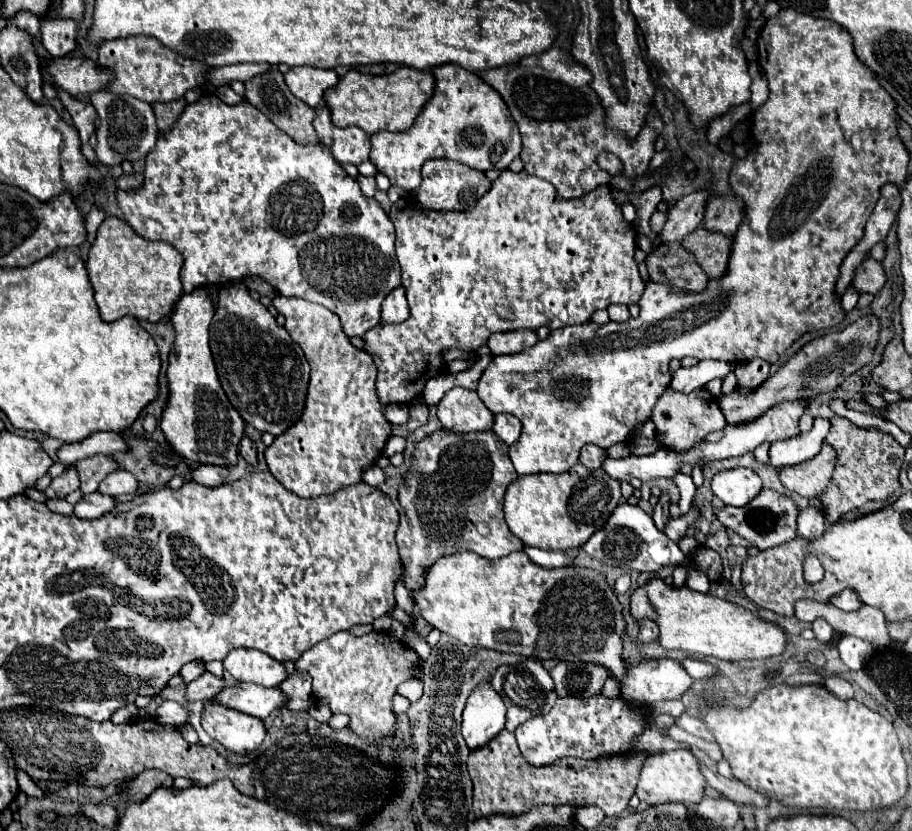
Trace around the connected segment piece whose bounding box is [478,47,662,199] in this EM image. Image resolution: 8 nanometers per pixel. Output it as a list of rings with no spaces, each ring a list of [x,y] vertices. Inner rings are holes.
[[[552,47],[540,55],[522,57],[516,63],[494,67],[478,75],[500,93],[520,129],[520,157],[526,173],[552,183],[560,197],[574,199],[586,195],[600,183],[610,183],[610,173],[602,171],[596,163],[598,155],[604,151],[614,153],[622,161],[622,173],[626,177],[642,177],[648,171],[650,159],[656,153],[654,141],[662,131],[660,113],[652,109],[644,131],[632,143],[620,139],[620,135],[612,135],[612,131],[604,131],[604,111],[600,111],[600,103],[596,103],[596,95],[592,95],[588,87],[592,75],[566,51]]]

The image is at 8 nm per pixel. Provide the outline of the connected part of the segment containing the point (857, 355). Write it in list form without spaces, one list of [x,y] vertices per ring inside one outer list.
[[[866,315],[854,323],[850,323],[844,331],[828,333],[818,339],[806,343],[796,355],[792,355],[772,377],[768,377],[760,387],[752,391],[736,389],[728,395],[720,395],[718,405],[730,425],[744,425],[756,421],[774,405],[784,401],[802,401],[814,399],[820,393],[832,393],[848,375],[862,369],[872,361],[874,345],[878,341],[878,319],[874,315]]]

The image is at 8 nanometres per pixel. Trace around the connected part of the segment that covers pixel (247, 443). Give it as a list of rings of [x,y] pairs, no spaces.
[[[244,437],[240,441],[240,455],[246,459],[248,465],[256,465],[258,459],[256,459],[256,445],[254,445],[254,441],[250,441],[248,437]]]

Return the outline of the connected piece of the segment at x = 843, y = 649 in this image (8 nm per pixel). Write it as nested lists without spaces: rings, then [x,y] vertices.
[[[844,635],[838,643],[838,651],[840,651],[840,659],[852,669],[858,671],[864,667],[864,663],[870,659],[872,655],[872,647],[868,643],[864,643],[858,637],[850,637]]]

